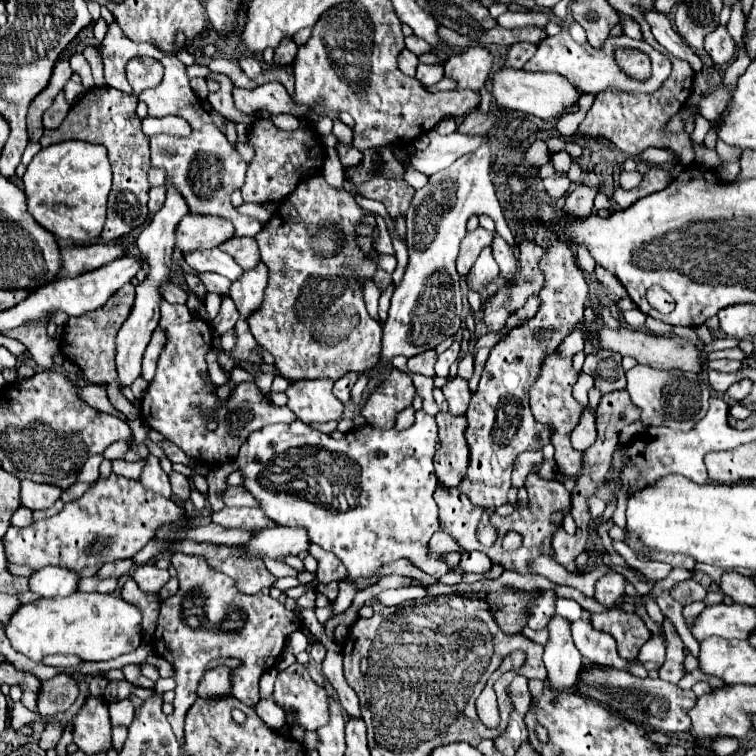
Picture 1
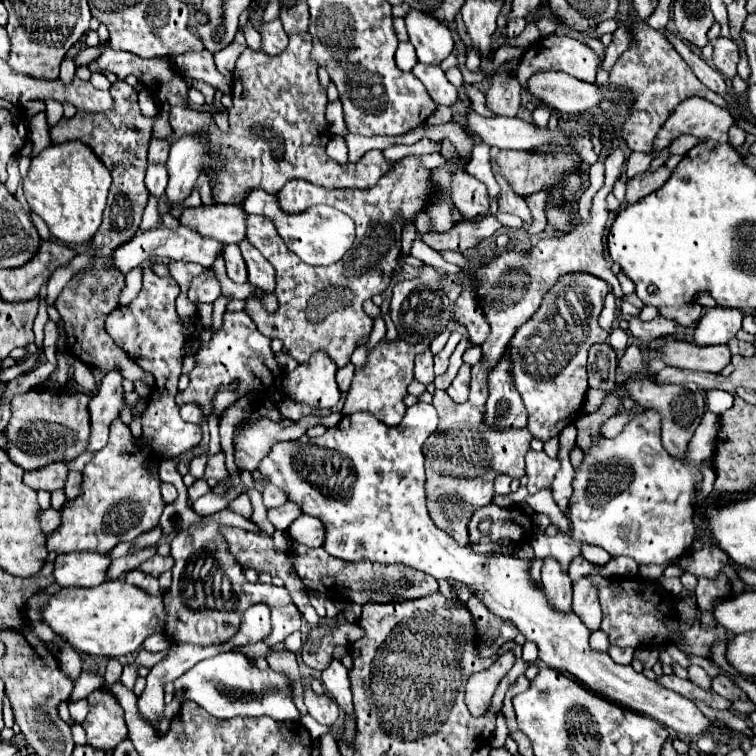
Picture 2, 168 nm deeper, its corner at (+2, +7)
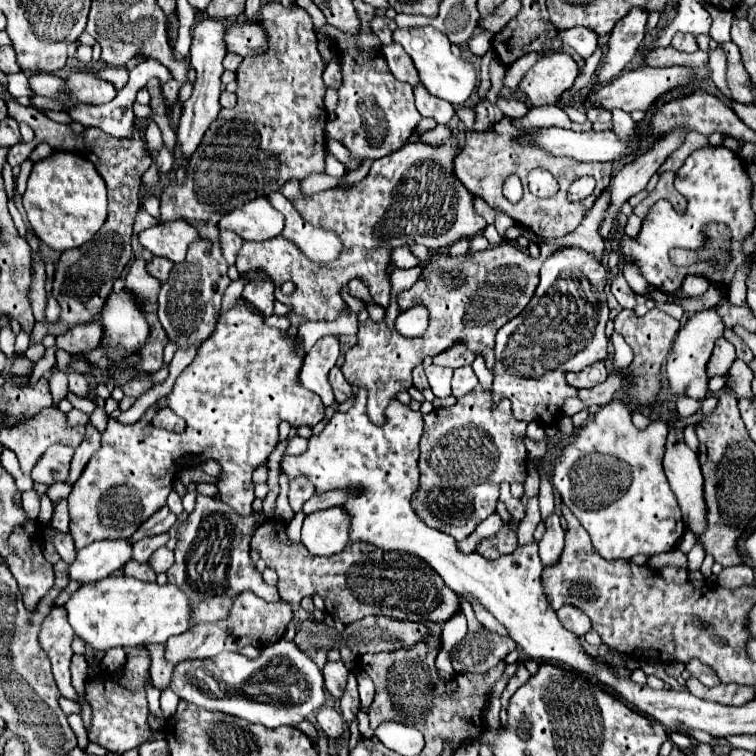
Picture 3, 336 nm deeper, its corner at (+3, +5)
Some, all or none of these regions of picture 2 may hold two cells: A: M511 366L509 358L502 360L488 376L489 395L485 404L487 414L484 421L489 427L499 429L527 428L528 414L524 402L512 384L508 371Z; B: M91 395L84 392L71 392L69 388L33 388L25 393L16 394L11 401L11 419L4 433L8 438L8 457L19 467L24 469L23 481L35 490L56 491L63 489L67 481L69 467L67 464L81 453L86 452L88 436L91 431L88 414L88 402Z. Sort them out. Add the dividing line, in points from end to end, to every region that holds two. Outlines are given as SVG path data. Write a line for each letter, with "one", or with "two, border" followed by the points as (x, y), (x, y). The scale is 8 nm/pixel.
A: one
B: two, border (67, 463), (61, 459), (24, 472)

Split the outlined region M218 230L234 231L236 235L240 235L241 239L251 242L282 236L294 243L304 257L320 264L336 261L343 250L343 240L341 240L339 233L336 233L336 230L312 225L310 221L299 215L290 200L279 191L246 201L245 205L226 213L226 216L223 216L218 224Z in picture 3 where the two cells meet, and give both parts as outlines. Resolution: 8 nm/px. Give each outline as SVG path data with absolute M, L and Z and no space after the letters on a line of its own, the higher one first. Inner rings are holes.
M279 191L270 192L265 198L270 201L272 208L284 215L284 228L280 236L294 243L304 257L320 264L332 263L339 258L343 240L336 230L312 225Z
M265 197L246 201L245 205L226 213L218 230L231 230L241 239L251 242L265 241L280 236L284 228L284 215L272 208Z

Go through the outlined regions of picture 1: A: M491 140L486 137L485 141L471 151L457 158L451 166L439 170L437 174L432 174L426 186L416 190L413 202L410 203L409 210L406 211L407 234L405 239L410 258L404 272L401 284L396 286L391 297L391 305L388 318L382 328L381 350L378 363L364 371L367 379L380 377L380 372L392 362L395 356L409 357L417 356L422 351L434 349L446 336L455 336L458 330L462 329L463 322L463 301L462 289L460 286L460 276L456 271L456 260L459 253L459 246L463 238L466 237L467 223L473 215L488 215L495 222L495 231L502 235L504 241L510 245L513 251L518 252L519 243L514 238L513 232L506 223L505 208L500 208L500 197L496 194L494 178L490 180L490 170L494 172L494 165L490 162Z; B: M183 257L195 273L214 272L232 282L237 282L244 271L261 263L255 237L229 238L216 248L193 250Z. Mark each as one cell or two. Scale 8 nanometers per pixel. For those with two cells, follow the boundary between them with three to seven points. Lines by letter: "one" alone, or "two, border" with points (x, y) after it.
A: one
B: two, border (216, 247), (225, 251), (244, 270)

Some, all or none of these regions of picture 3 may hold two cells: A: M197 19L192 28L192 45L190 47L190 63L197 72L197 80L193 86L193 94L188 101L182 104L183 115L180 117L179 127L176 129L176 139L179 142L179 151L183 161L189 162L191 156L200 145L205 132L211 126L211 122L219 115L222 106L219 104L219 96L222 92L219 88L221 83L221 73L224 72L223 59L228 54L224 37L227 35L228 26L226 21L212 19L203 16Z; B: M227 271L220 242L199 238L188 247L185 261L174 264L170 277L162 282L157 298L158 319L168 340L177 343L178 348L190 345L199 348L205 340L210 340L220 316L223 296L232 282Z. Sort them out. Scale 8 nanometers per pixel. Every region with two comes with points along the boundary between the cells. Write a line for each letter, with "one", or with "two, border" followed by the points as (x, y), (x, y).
A: one
B: one

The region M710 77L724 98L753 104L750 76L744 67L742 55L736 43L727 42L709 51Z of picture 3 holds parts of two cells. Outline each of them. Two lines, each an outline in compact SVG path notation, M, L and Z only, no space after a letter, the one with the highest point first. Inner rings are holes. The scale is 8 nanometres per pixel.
M727 42L722 45L722 49L727 62L726 85L731 92L732 100L753 104L754 95L750 88L751 80L744 67L739 47L736 43Z
M718 46L716 50L709 51L710 77L714 81L714 85L722 93L724 98L732 100L731 92L726 85L727 62L725 52L722 46Z

